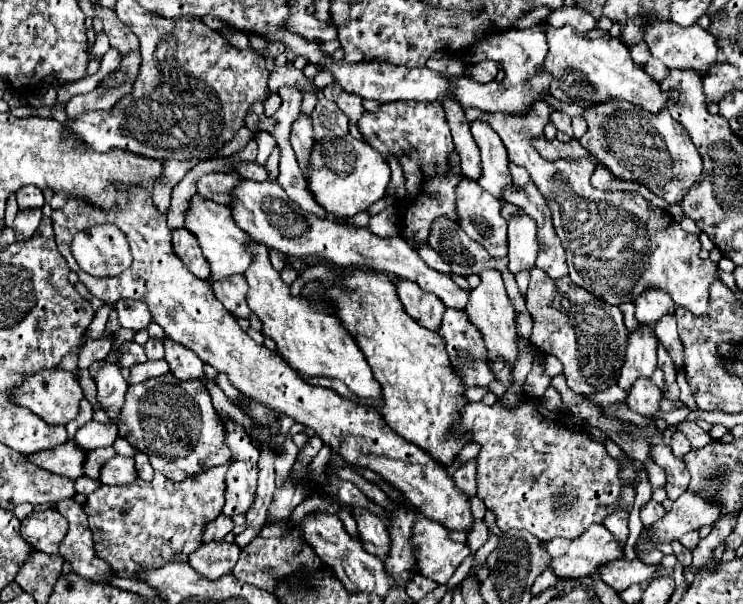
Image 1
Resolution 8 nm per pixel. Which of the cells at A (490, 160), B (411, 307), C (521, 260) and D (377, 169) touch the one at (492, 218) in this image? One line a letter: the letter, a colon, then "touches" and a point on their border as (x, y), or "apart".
A: touches (488, 192)
B: apart
C: touches (506, 239)
D: apart

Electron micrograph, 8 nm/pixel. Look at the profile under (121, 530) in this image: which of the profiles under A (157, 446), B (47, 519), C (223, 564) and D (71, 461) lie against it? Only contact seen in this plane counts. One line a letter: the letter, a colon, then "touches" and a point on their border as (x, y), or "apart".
A: touches (192, 476)
B: apart
C: touches (194, 551)
D: apart

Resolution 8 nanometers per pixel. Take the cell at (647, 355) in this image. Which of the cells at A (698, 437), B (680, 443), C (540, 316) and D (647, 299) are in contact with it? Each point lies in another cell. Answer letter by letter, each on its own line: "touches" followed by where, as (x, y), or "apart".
A: apart
B: apart
C: touches (623, 357)
D: touches (648, 324)

